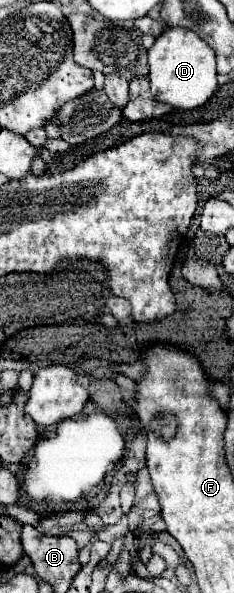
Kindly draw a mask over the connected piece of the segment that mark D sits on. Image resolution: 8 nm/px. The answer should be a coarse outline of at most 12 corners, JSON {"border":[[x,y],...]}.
{"border":[[166,27],[148,51],[154,97],[182,111],[218,87],[214,51]]}

